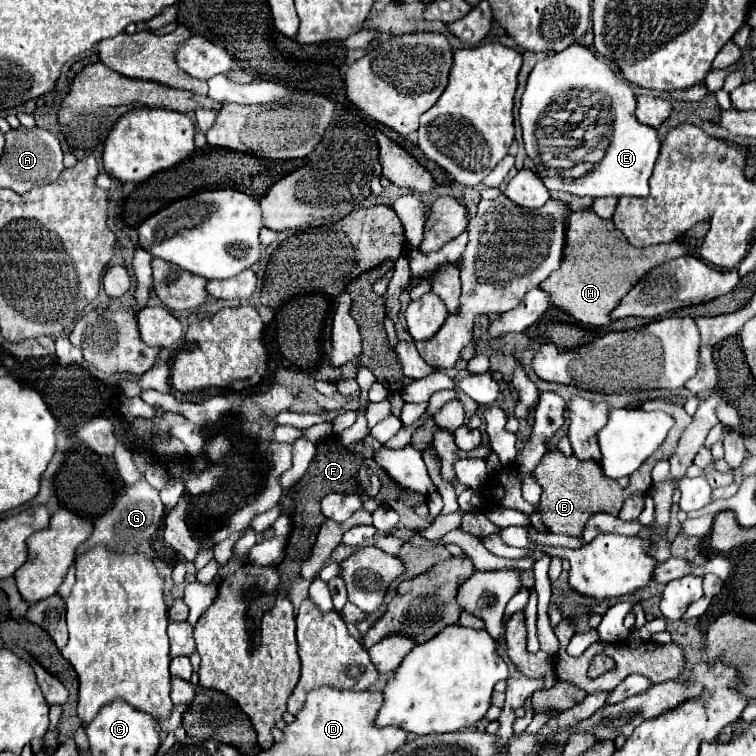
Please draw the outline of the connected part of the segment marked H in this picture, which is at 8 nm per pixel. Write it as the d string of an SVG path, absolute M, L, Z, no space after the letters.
M573 211L567 235L567 257L541 287L553 295L555 307L587 325L609 325L613 309L643 275L671 259L687 255L683 243L677 241L637 249L615 229L611 219L601 219L593 211Z

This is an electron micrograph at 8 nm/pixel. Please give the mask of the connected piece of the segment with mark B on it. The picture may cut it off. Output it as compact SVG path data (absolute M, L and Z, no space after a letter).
M651 399L645 401L641 405L641 409L648 411L651 407L659 408L665 413L671 413L675 417L675 427L671 429L671 433L667 435L667 441L639 467L639 473L631 475L631 483L629 487L621 489L619 483L615 479L609 479L603 475L601 465L595 461L577 461L575 457L565 457L559 451L547 451L541 459L541 463L535 469L535 479L539 481L539 485L543 487L541 493L541 515L543 515L543 523L553 531L553 533L565 533L565 535L579 535L583 531L583 525L587 523L587 519L593 513L605 511L611 515L617 515L623 501L627 497L631 497L633 493L637 495L645 495L651 489L651 471L655 467L657 461L661 459L671 459L675 453L675 447L679 443L679 437L683 433L683 429L691 423L691 417L685 413L685 409L679 403L671 403L665 399Z

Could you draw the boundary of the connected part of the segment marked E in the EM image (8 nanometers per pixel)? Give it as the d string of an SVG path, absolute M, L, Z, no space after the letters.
M569 45L565 51L555 53L551 59L539 61L535 65L535 69L531 71L529 79L527 79L527 87L521 99L521 109L519 109L519 121L521 121L521 129L523 129L523 141L525 141L525 151L527 155L533 159L535 167L537 167L537 175L545 181L547 189L551 191L565 191L565 193L573 193L573 195L589 195L589 197L647 197L649 193L649 179L653 175L653 167L655 161L659 157L661 151L661 139L657 135L655 129L643 125L637 121L635 117L635 93L629 87L629 83L625 79L619 79L613 69L603 63L601 59L597 59L587 47L583 45Z

